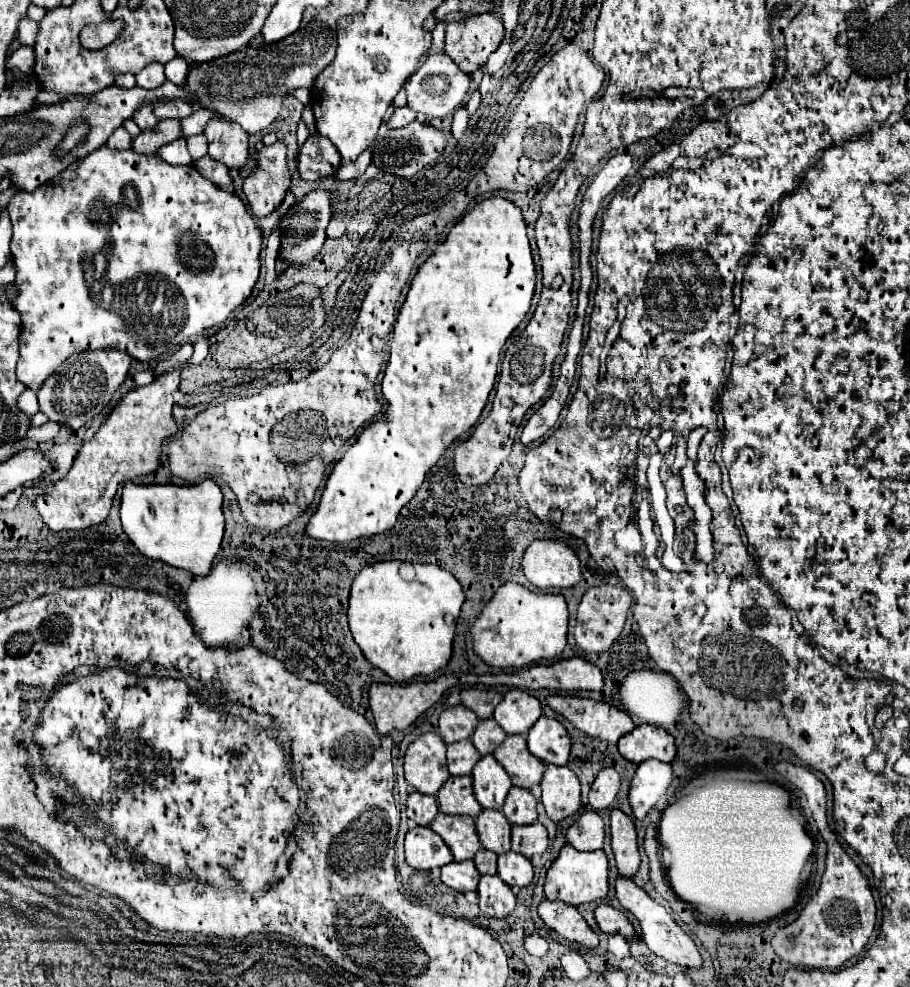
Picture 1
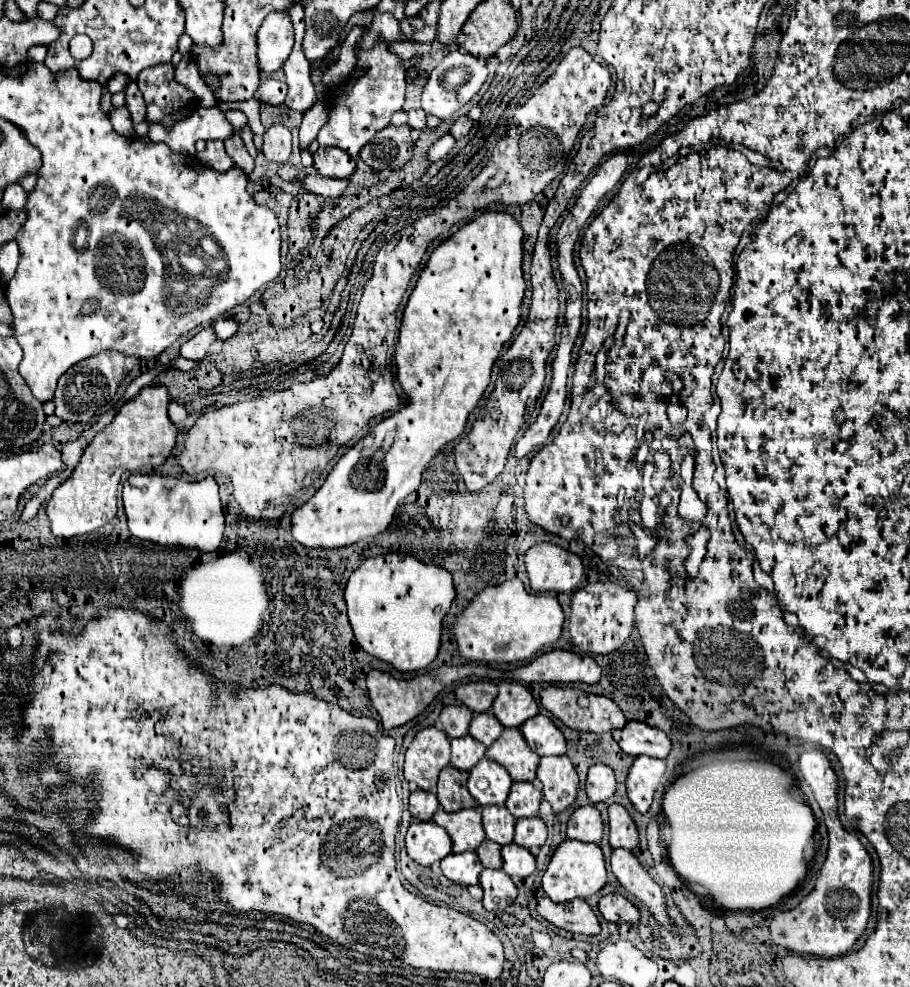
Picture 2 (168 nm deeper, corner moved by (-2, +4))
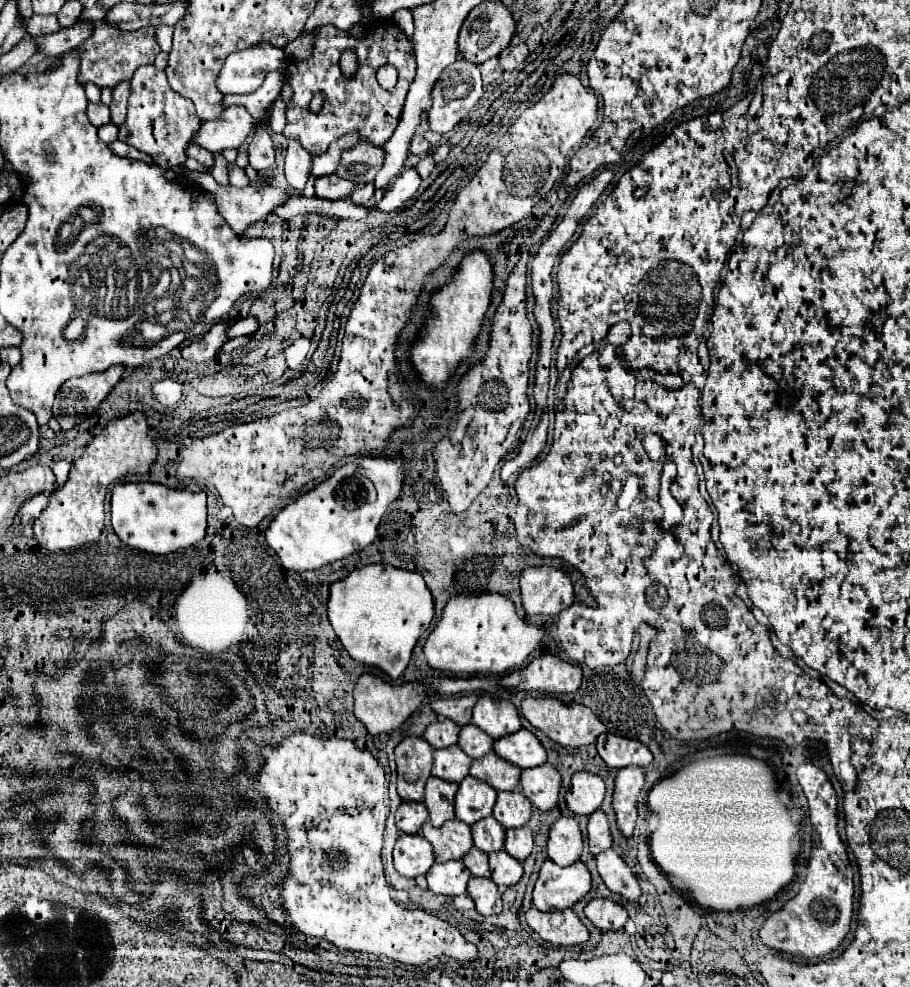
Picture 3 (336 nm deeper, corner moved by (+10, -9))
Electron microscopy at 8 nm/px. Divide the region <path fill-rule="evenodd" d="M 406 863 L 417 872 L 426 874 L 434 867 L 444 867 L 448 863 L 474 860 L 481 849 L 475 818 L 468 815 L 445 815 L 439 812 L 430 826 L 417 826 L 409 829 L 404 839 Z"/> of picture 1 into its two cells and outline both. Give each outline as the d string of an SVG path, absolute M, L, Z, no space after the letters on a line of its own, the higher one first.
M439 812L429 827L448 845L454 862L474 860L476 852L481 849L475 818L468 815L445 815Z
M429 826L409 829L404 839L406 863L417 872L426 874L434 867L452 863L453 855L438 833Z

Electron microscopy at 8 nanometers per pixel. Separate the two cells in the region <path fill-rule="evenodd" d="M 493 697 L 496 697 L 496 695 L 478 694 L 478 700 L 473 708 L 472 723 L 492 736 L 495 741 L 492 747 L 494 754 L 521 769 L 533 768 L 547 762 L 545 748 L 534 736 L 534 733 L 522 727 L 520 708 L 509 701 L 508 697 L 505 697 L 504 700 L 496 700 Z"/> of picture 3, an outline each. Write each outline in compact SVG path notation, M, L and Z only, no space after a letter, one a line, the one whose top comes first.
M478 694L473 708L472 723L487 732L495 741L506 734L518 732L523 727L520 708L509 701L508 697L504 700L496 700L493 697L496 695Z
M524 728L496 739L492 751L505 762L521 769L533 768L547 762L545 748L534 733Z

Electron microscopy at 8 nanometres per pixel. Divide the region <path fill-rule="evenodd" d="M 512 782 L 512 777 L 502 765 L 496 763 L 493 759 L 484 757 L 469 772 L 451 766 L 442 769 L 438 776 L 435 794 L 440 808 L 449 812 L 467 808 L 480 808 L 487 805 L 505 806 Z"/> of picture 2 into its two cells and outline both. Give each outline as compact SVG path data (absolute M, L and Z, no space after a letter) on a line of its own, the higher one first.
M484 757L469 771L467 786L480 807L505 806L512 782L512 777L502 765Z
M446 767L440 771L437 781L437 795L440 808L454 812L460 809L480 808L479 803L468 791L469 772Z

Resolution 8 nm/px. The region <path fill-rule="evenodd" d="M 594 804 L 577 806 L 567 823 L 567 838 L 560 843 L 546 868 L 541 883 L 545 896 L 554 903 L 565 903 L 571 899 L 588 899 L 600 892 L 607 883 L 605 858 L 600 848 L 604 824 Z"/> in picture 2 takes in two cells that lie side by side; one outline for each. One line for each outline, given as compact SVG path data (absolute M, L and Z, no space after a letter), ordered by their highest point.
M594 804L577 806L567 823L567 838L582 843L600 844L604 834L604 824Z
M566 838L560 843L546 868L541 883L545 896L554 903L565 903L571 899L588 899L600 892L607 883L605 858L599 844L582 843Z

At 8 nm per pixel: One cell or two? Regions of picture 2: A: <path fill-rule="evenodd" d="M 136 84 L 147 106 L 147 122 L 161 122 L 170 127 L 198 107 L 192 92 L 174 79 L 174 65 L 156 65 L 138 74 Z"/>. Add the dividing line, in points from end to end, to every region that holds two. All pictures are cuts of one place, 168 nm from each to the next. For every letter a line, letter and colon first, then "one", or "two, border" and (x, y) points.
A: one

